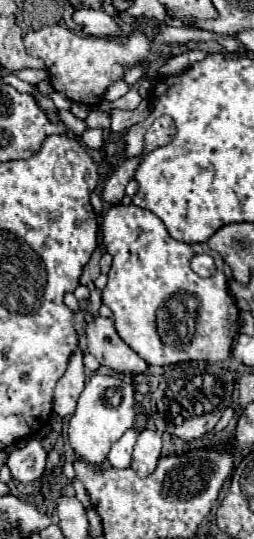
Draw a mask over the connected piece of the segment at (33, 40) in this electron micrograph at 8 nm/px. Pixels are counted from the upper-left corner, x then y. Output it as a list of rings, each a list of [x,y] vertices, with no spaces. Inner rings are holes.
[[[53,25],[53,27],[43,27],[39,31],[27,33],[25,49],[31,57],[39,57],[45,61],[55,91],[63,93],[71,101],[87,103],[95,107],[103,99],[105,89],[113,81],[121,79],[135,61],[143,61],[149,55],[151,41],[147,39],[145,33],[139,31],[131,33],[125,43],[119,43],[117,37],[93,37],[93,35],[79,37],[71,29]]]

